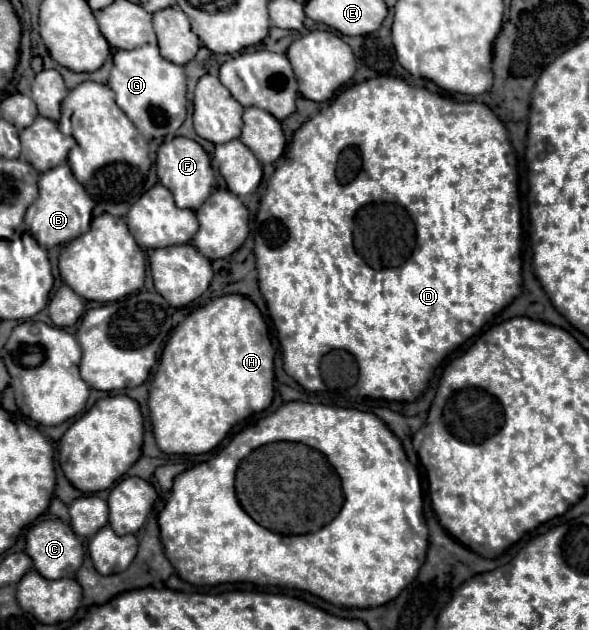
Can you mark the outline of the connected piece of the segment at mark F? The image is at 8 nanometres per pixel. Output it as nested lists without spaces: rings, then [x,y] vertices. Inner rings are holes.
[[[175,136],[173,140],[163,142],[157,150],[157,160],[155,162],[157,162],[159,182],[173,192],[175,204],[179,208],[197,210],[207,200],[207,194],[211,194],[213,184],[215,184],[215,174],[213,174],[213,168],[211,168],[211,160],[209,160],[209,154],[195,140]]]

